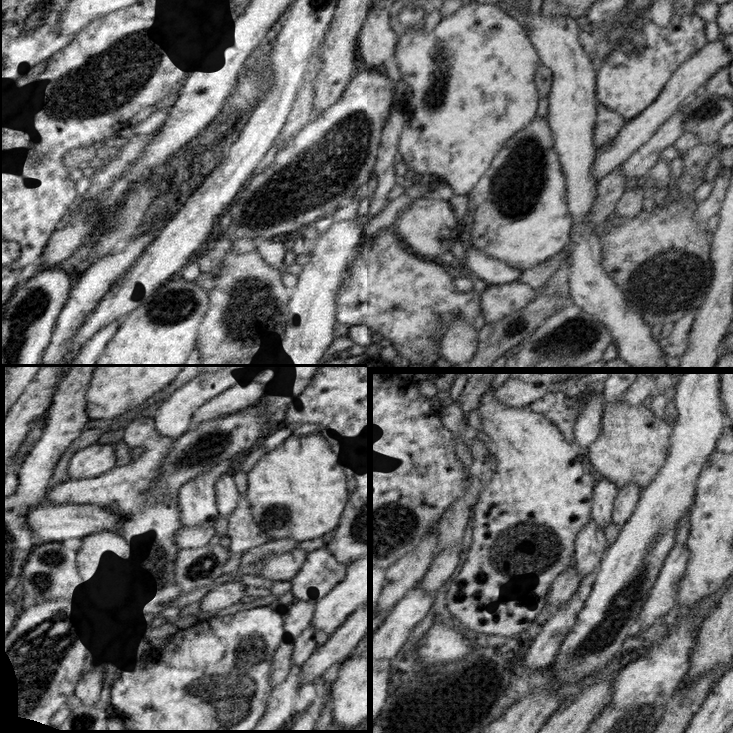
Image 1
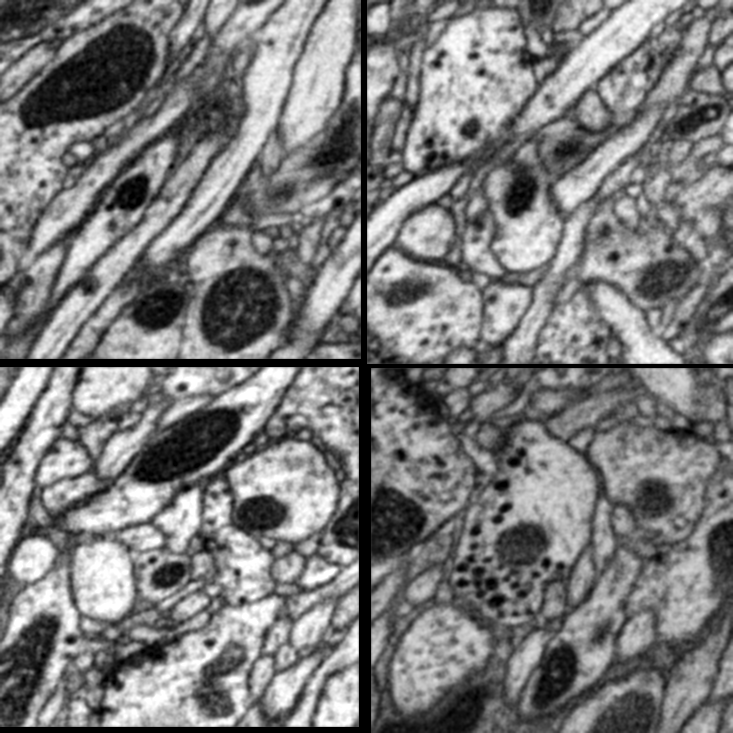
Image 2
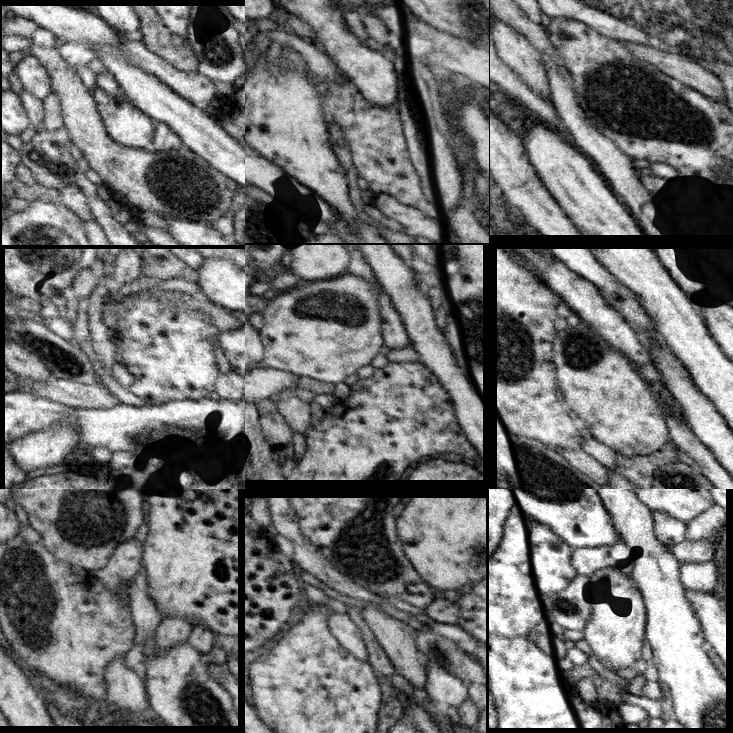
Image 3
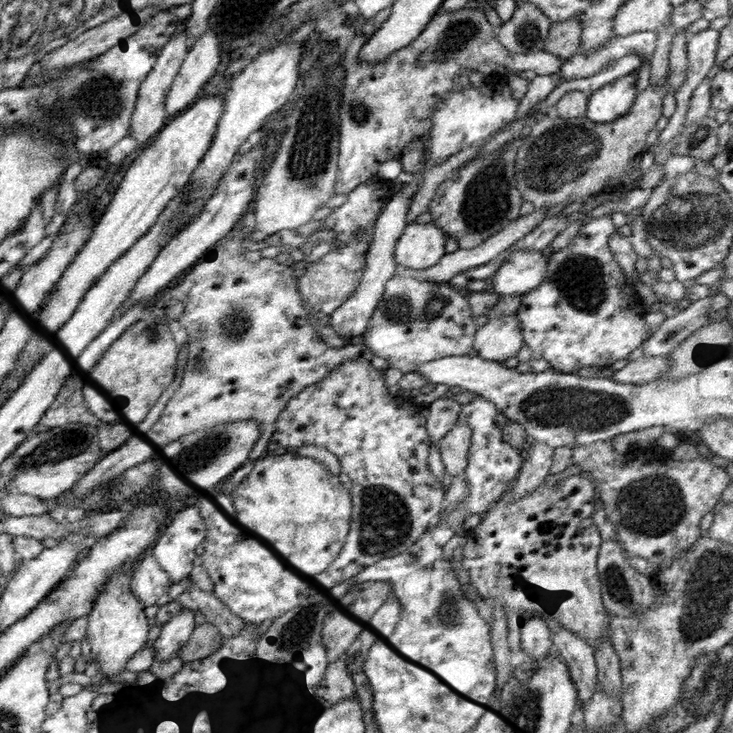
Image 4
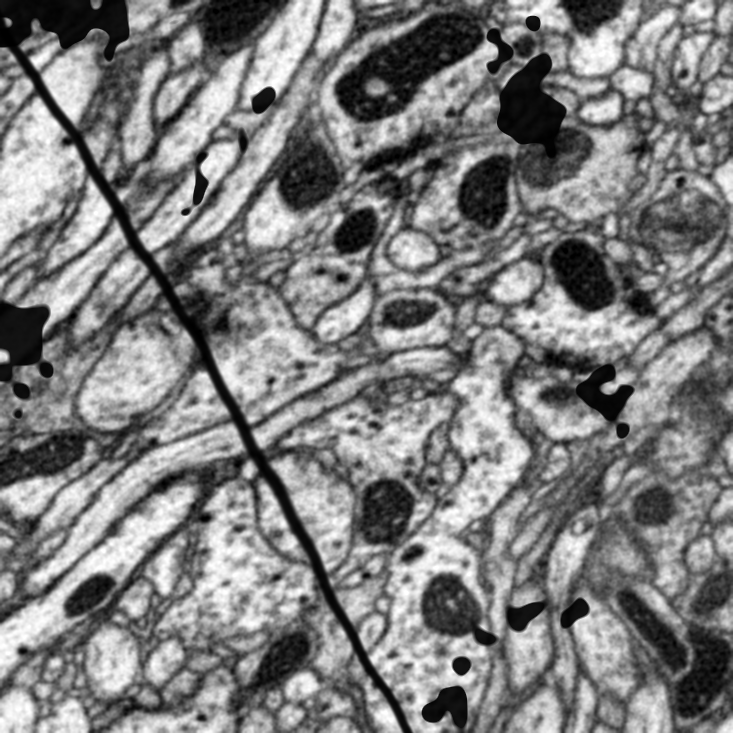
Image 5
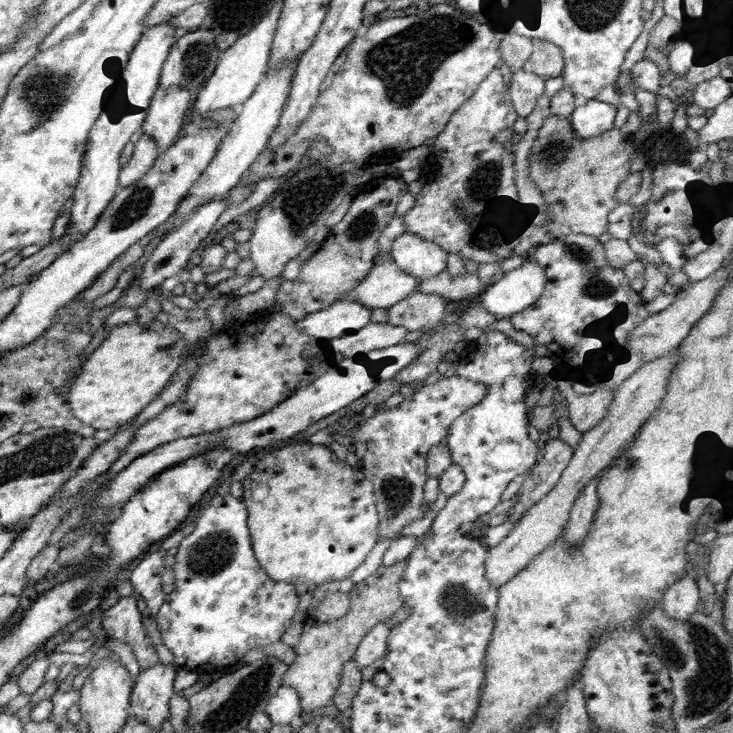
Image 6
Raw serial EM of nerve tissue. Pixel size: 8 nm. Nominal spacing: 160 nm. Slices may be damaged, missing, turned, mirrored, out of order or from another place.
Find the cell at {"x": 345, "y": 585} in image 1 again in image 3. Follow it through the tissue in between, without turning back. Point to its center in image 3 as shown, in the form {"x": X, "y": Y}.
{"x": 442, "y": 686}

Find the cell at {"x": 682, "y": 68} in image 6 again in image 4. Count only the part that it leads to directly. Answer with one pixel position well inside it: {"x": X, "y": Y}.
{"x": 703, "y": 49}

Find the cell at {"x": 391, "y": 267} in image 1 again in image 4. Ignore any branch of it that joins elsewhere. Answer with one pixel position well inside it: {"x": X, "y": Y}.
{"x": 416, "y": 321}

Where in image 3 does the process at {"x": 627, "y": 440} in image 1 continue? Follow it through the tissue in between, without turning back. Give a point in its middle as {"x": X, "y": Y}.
{"x": 83, "y": 506}

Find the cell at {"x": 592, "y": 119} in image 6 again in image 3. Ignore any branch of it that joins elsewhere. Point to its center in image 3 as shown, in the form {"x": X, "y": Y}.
{"x": 129, "y": 127}

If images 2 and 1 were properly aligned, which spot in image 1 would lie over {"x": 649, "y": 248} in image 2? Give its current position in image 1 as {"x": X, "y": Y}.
{"x": 649, "y": 251}

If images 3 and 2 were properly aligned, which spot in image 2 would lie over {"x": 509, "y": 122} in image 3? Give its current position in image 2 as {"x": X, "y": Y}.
{"x": 217, "y": 99}

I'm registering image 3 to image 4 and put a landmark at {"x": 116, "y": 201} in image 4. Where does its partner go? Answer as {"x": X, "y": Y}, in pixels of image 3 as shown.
{"x": 615, "y": 204}

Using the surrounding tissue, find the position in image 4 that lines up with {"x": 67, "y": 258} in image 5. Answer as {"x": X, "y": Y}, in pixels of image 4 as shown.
{"x": 43, "y": 279}

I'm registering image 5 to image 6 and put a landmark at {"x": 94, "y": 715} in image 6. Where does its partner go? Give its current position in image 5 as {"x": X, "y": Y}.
{"x": 98, "y": 713}

